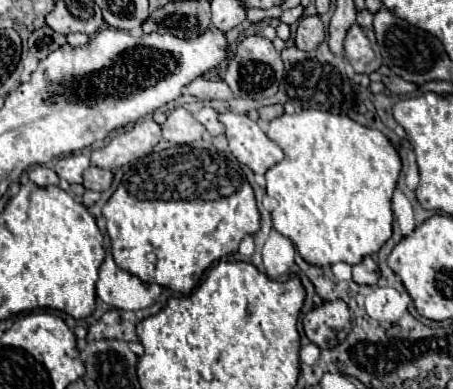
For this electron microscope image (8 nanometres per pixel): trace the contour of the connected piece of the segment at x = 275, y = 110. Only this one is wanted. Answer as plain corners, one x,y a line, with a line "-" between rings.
282,104
264,106
264,108
258,110
258,114
260,114
260,120
262,120
262,122
270,122
270,120
274,120
274,118
278,118
278,116
284,114
284,106
282,106

